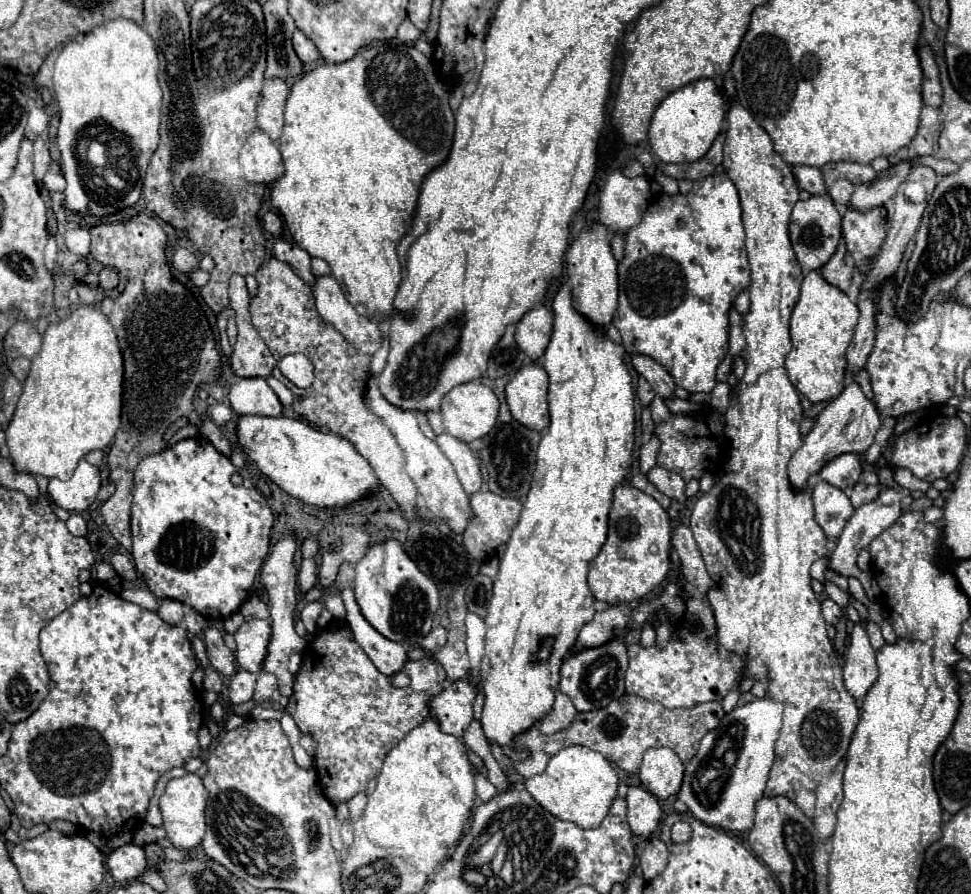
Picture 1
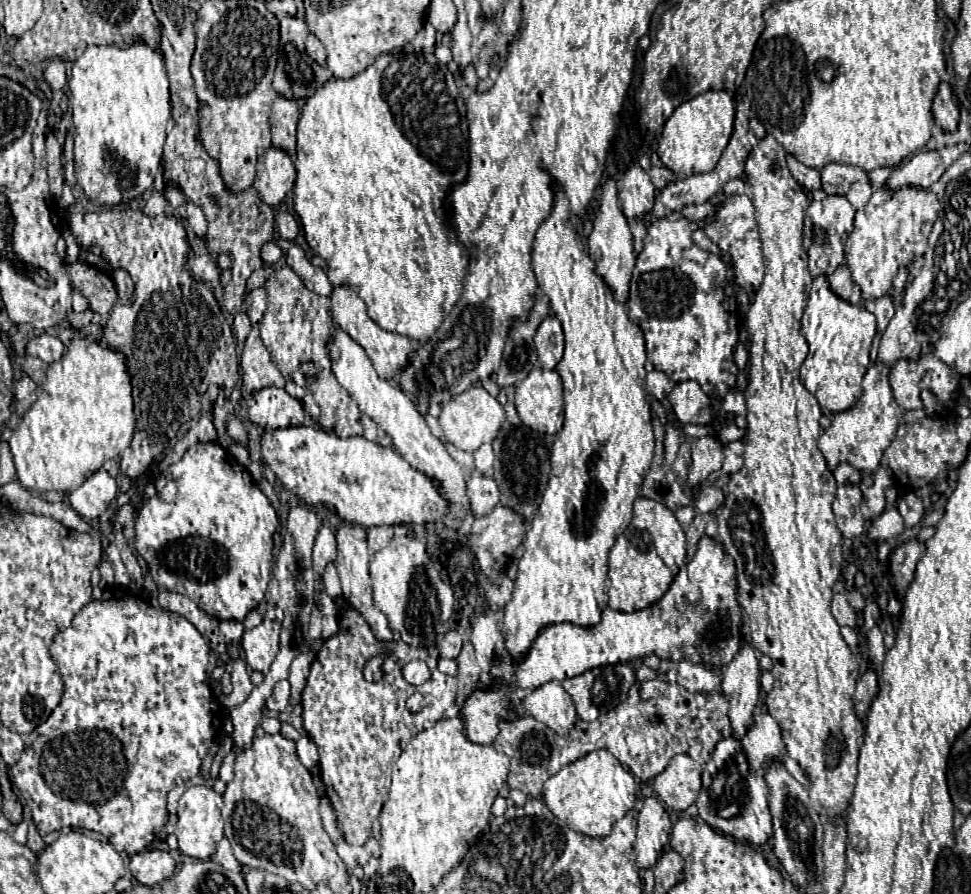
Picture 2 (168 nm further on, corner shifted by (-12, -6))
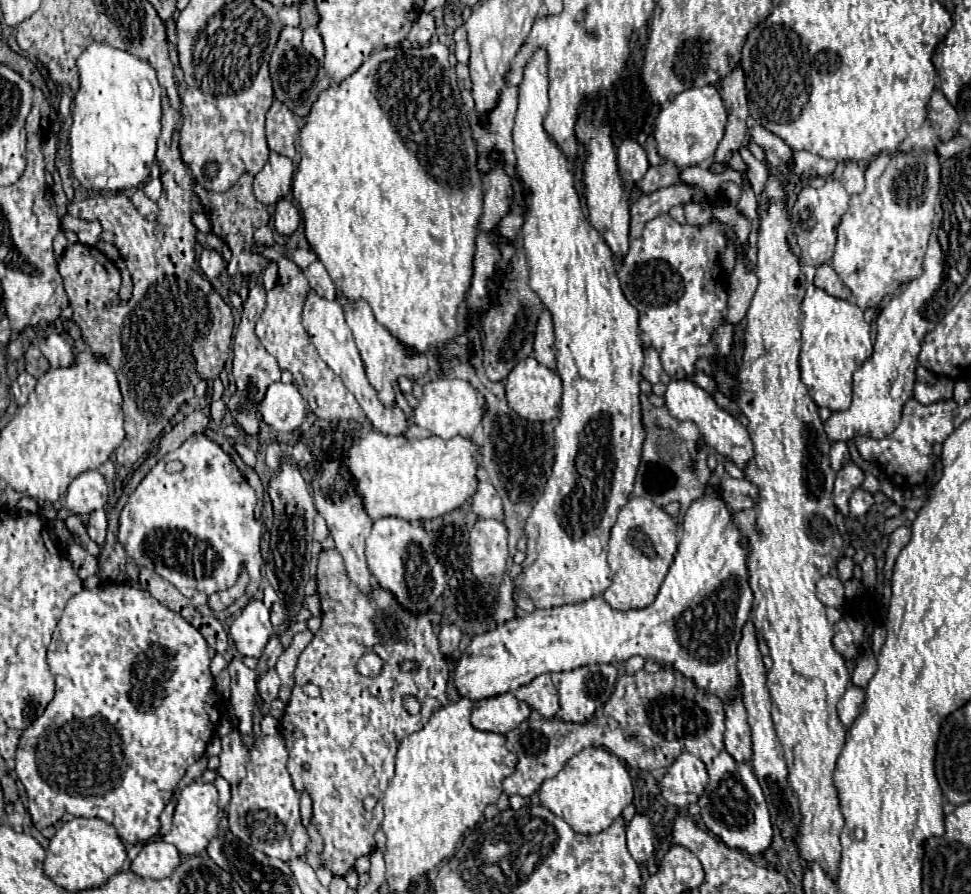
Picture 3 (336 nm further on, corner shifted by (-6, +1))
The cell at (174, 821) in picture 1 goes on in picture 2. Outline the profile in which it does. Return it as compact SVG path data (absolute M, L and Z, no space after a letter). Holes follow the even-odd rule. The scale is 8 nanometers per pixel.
M195 785L189 787L183 797L179 799L179 811L177 811L177 823L175 823L175 837L179 843L179 849L197 859L209 859L217 843L223 839L223 817L221 817L221 807L223 807L223 797L215 793L211 787L205 785Z

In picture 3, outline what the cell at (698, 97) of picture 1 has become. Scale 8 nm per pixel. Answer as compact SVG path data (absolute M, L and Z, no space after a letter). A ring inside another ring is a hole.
M715 86L703 88L689 88L677 94L667 108L655 120L655 140L657 152L663 160L673 162L679 168L697 166L703 160L711 158L717 150L717 144L723 138L727 122L727 110L721 102L721 96Z

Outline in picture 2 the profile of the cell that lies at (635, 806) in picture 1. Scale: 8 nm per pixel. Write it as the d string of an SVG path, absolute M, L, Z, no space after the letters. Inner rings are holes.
M647 797L637 817L637 837L633 845L637 865L643 869L653 867L665 843L669 841L669 835L671 835L671 819L667 811L655 797Z

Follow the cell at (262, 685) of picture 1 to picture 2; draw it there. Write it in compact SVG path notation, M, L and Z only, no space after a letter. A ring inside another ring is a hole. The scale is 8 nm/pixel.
M279 681L279 683L273 687L273 693L265 699L265 705L267 705L267 709L273 711L273 713L285 711L285 707L289 705L289 683L287 683L287 681Z

